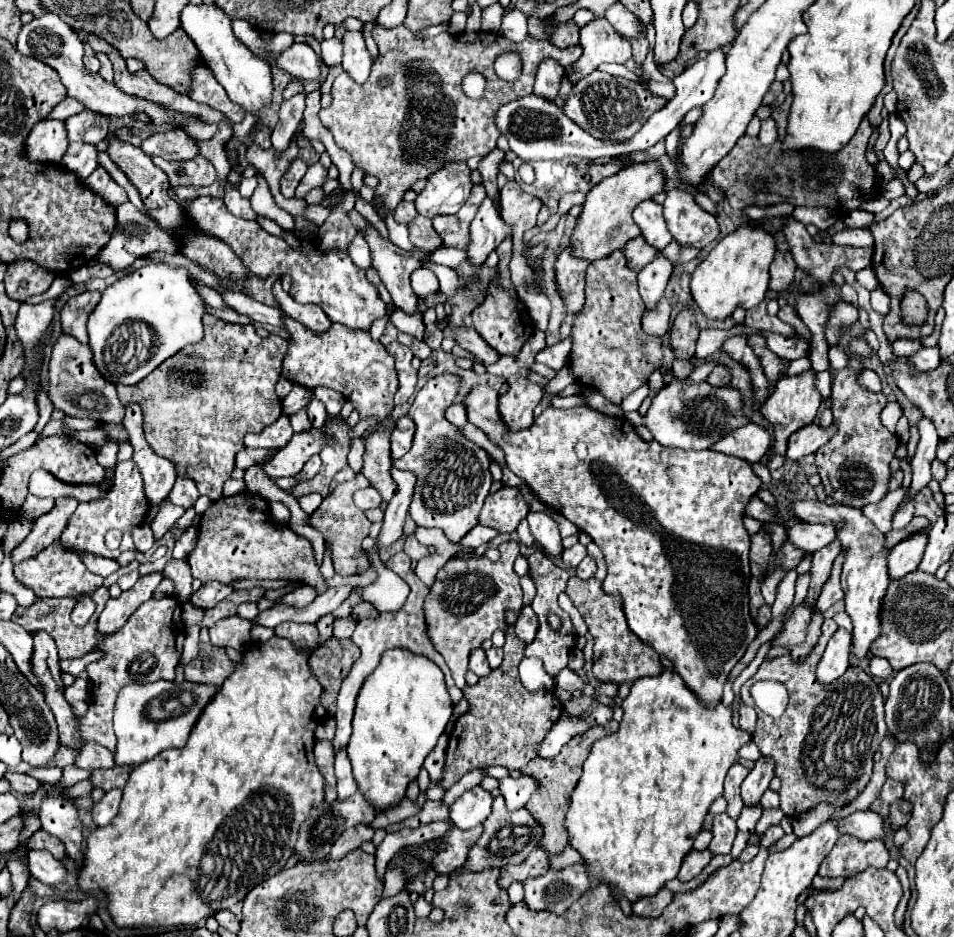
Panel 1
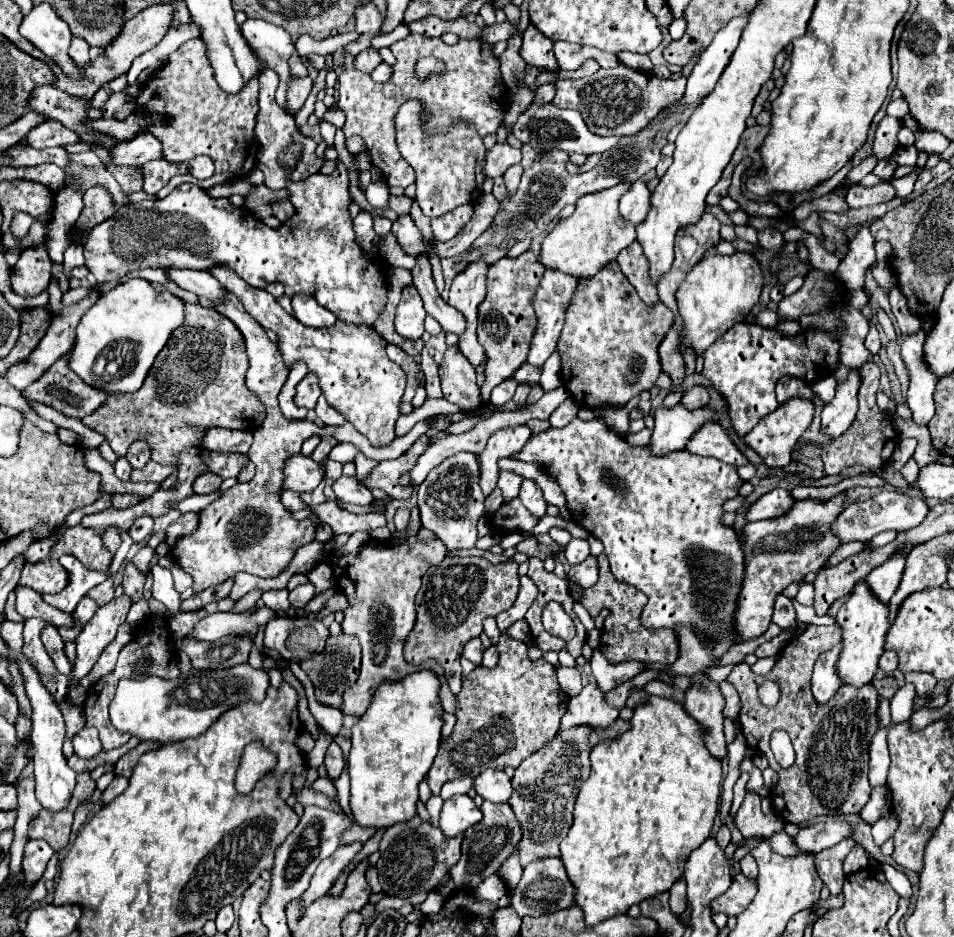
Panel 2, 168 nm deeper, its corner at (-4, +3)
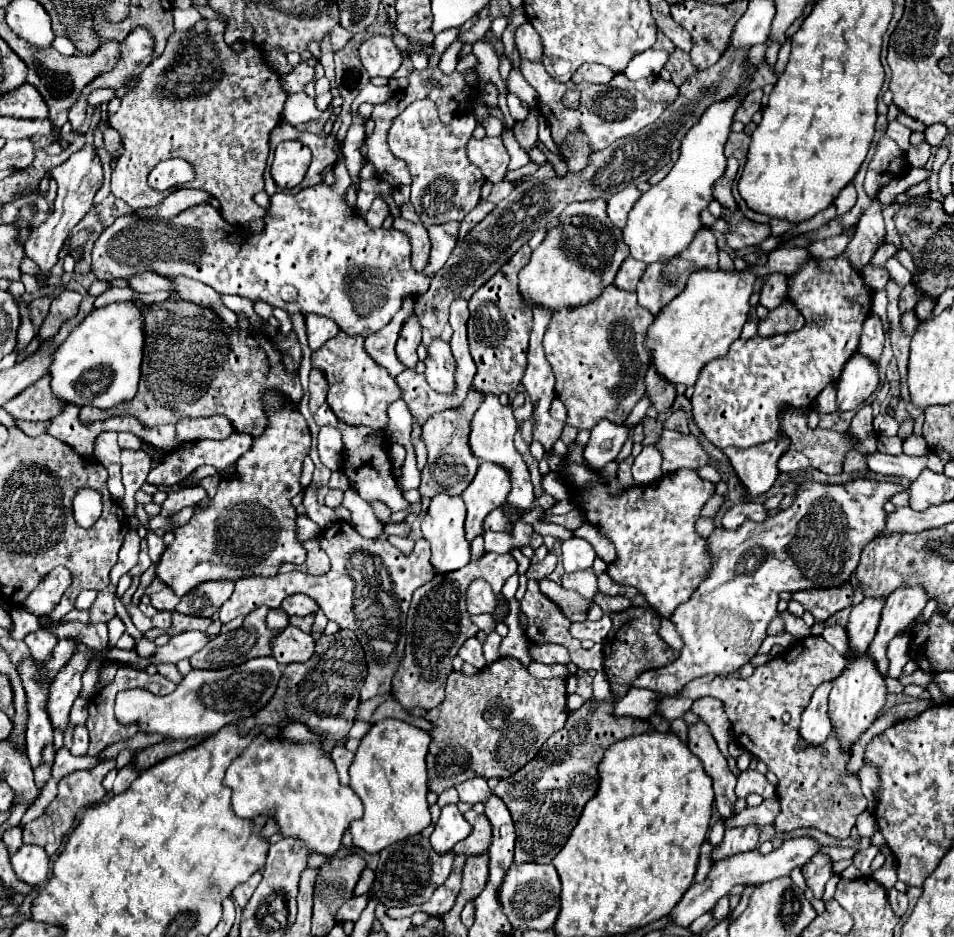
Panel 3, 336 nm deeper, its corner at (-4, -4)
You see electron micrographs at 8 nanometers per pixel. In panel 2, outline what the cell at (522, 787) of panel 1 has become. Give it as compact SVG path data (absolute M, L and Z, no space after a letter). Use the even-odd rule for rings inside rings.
M484 770L474 778L472 788L478 796L490 802L506 802L512 794L512 782L502 770Z

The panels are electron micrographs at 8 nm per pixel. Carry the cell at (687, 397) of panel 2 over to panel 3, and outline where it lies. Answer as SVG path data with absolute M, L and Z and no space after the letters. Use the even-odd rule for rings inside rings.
M676 409L664 423L664 429L676 429L680 433L690 431L688 429L688 421L690 421L690 413L686 413L684 409Z

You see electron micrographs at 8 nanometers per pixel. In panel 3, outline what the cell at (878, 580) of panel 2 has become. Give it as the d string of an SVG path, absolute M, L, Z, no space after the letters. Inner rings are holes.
M865 597L852 607L846 631L850 641L850 653L862 655L875 637L886 598Z

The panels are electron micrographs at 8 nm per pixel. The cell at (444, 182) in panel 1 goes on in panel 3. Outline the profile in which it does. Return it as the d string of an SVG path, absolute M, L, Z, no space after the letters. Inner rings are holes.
M430 99L414 101L394 119L388 133L388 145L390 151L404 159L410 169L410 203L414 205L424 227L440 225L452 219L462 221L480 203L480 189L486 179L480 167L476 167L466 155L466 145L472 139L476 125L478 123L472 111L464 111L464 115L456 115L456 119L444 125L438 119L438 109Z

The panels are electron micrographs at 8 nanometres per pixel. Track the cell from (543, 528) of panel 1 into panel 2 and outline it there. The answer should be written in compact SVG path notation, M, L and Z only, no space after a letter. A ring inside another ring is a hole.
M522 480L520 486L520 502L538 518L542 518L546 514L546 502L542 496L542 490L532 482L532 480Z

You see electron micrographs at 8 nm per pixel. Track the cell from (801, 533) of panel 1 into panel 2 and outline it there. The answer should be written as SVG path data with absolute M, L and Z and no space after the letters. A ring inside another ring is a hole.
M882 490L878 496L866 500L866 502L854 502L850 504L840 518L836 520L836 524L832 526L832 530L840 536L842 542L854 542L854 540L862 540L868 542L872 536L884 532L884 530L896 530L896 532L904 532L910 530L914 526L918 526L930 512L930 506L926 504L924 498L912 498L904 492L886 492Z

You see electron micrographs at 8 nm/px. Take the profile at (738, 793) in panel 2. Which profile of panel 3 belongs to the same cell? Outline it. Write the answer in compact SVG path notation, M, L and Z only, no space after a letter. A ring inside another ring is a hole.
M746 769L746 771L742 771L740 777L738 777L736 797L738 797L738 799L744 799L744 797L750 795L750 793L758 793L758 795L762 795L764 799L770 799L776 791L774 791L774 785L770 785L768 779L766 779L762 773L758 773L758 771L754 771L754 769Z

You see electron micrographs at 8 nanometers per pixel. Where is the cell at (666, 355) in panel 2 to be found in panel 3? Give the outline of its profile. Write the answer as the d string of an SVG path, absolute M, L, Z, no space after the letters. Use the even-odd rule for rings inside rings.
M652 365L650 371L648 371L648 375L646 375L646 395L652 399L654 407L656 407L660 413L664 413L664 411L670 409L670 405L672 405L674 399L676 399L676 387L674 387L670 381L666 381L666 379L656 371L656 367Z

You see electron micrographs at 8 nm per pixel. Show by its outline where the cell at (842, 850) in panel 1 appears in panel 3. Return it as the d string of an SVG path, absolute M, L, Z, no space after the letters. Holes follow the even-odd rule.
M818 853L816 859L812 859L810 863L806 863L802 867L802 873L806 877L806 885L812 887L816 899L820 899L824 895L824 885L828 883L830 877L834 877L834 863L826 853Z

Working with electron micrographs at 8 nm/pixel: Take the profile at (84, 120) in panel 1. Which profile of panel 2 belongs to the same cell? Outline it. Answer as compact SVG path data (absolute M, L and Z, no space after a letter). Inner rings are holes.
M46 120L46 122L34 126L20 142L28 148L48 148L48 146L76 144L78 136L72 130L64 128L60 122Z

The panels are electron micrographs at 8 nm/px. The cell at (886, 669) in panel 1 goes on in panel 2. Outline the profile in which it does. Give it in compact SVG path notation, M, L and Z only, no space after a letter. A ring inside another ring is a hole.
M886 650L886 652L882 654L882 658L880 658L880 668L882 668L884 672L892 672L892 670L898 668L898 656L896 656L894 650Z

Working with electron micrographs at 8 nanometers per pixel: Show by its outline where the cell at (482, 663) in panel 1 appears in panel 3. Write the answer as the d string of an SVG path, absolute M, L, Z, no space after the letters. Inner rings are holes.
M472 637L472 639L468 639L466 643L464 643L464 647L460 649L460 653L458 653L466 663L470 663L470 665L474 665L474 667L478 667L478 669L482 669L486 663L484 663L484 657L482 657L482 643L476 639L476 637Z

